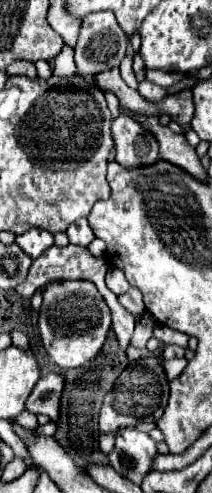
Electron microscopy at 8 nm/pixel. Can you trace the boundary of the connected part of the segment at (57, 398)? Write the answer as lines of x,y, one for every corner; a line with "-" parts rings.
47,372
35,384
25,406
35,414
47,414
51,420
59,420
63,390
65,390
65,376
57,372

